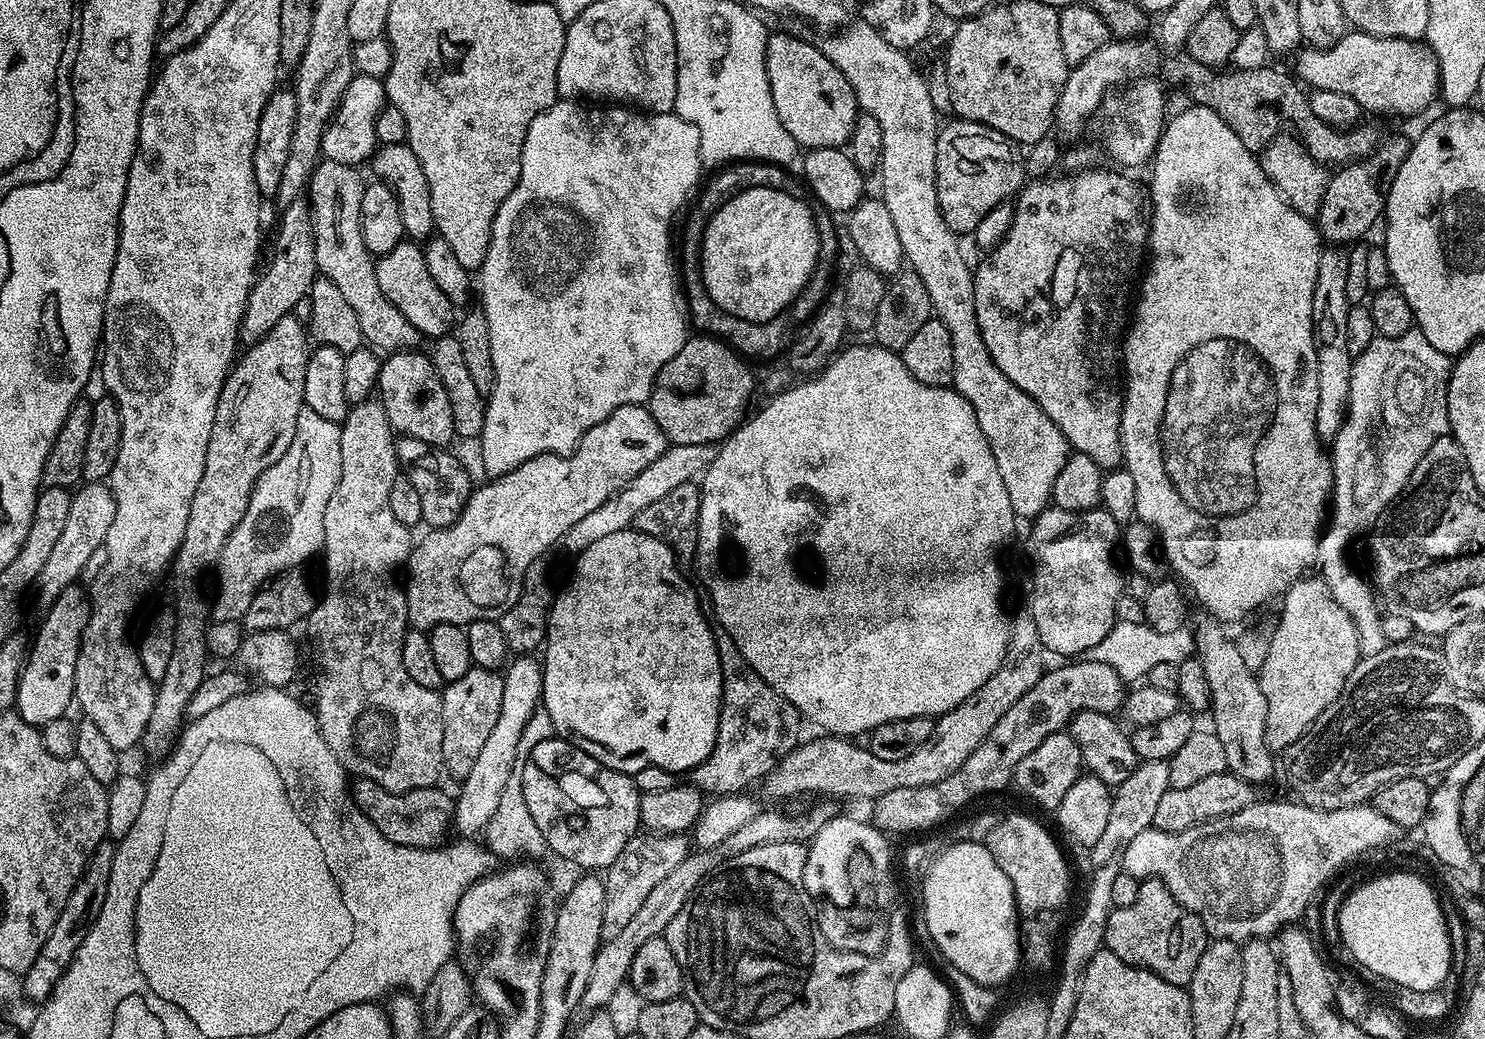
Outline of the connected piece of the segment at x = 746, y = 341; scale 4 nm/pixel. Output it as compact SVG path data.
M682 272L682 292L686 297L686 312L690 317L691 327L697 333L715 336L716 339L725 341L733 352L739 352L741 357L749 361L772 360L780 351L781 355L791 345L798 331L795 318L788 316L792 314L775 316L766 324L751 324L722 310L709 298L704 281L700 279L700 272Z

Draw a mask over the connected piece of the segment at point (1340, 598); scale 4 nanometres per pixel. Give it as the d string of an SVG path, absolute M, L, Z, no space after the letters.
M1418 330L1402 334L1402 338L1377 336L1352 362L1348 411L1342 430L1330 444L1333 482L1330 500L1334 507L1330 523L1317 544L1316 566L1334 600L1355 622L1361 657L1378 654L1388 641L1382 634L1377 595L1369 581L1350 574L1346 552L1352 535L1367 533L1402 486L1406 486L1410 474L1414 474L1414 466L1422 462L1422 454L1438 438L1449 435L1449 371L1449 357L1434 350Z

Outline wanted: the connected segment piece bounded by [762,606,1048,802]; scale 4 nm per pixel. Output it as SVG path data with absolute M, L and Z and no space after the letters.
M1024 606L1013 615L1007 653L1003 666L986 681L981 688L974 690L966 702L954 710L945 712L935 721L926 746L914 750L910 758L898 758L898 762L885 762L878 758L867 746L858 745L848 738L831 734L817 735L817 740L805 739L796 745L794 751L786 754L768 771L762 781L764 792L776 800L786 796L798 796L802 792L825 792L825 797L840 800L868 800L874 802L882 794L899 788L917 788L942 782L964 765L966 758L982 746L982 742L998 726L998 720L1010 710L1014 703L1044 676L1048 651L1039 637L1031 607Z

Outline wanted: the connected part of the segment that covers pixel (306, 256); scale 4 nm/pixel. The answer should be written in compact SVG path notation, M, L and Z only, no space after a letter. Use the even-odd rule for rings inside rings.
M298 199L290 202L279 214L280 233L272 240L272 257L268 260L268 269L265 272L263 269L255 277L253 286L248 291L244 317L240 319L240 340L248 346L257 344L272 329L274 322L289 315L294 302L307 296L312 283L318 279L311 207L303 199Z

